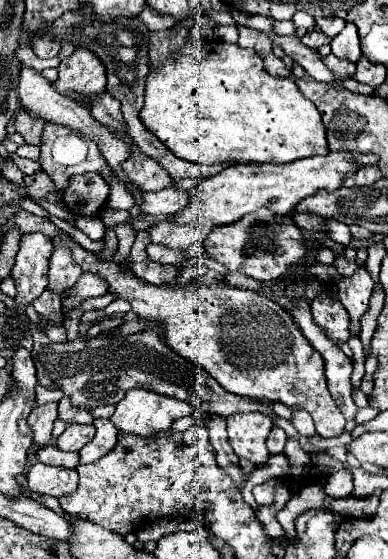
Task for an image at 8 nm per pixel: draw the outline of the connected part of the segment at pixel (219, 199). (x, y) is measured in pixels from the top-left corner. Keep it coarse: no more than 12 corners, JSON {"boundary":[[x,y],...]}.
{"boundary":[[351,152],[233,164],[189,192],[173,222],[233,224],[267,206],[287,216],[339,190]]}

